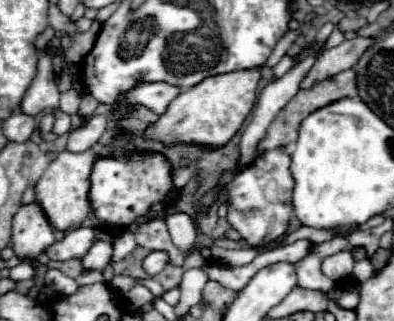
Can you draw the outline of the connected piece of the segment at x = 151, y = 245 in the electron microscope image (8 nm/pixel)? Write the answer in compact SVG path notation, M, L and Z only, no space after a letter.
M155 218L155 220L141 224L137 234L135 234L135 242L139 246L149 248L149 250L161 250L163 248L171 254L173 266L183 266L183 256L179 256L177 248L171 242L165 242L165 240L171 240L171 236L167 232L167 224L165 224L163 218Z

